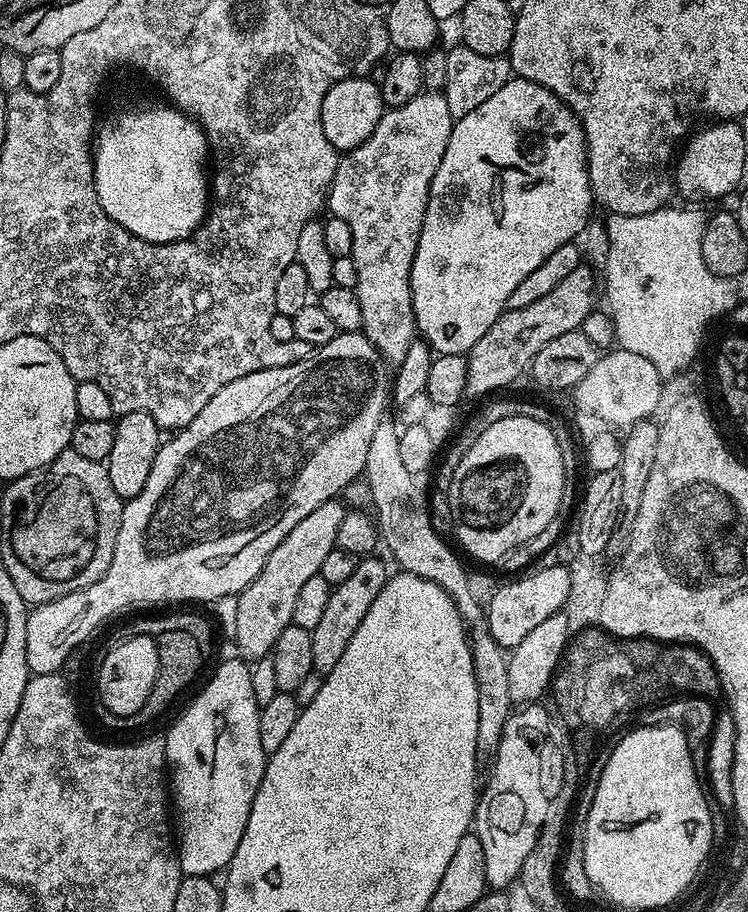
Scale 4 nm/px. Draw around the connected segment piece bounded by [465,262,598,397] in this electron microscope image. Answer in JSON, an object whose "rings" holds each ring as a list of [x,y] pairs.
{"rings":[[[581,262],[569,276],[563,278],[554,286],[545,297],[528,306],[508,308],[474,342],[474,346],[466,353],[468,369],[466,370],[465,393],[471,396],[484,396],[496,394],[499,388],[512,384],[520,375],[525,375],[526,369],[531,365],[543,346],[552,342],[559,335],[577,331],[583,324],[586,316],[594,309],[594,290],[598,288],[598,278],[594,276],[595,269],[587,263]]]}

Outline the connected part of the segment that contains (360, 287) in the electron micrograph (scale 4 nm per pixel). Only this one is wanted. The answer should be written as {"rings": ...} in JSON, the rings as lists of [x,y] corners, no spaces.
{"rings":[[[425,90],[410,98],[406,106],[388,108],[378,126],[374,126],[374,134],[337,159],[334,182],[328,191],[327,211],[342,218],[342,222],[350,226],[350,234],[354,234],[351,258],[354,270],[358,270],[355,289],[358,302],[362,302],[364,337],[376,347],[389,366],[399,366],[410,346],[418,339],[416,315],[412,309],[410,270],[414,266],[414,254],[418,250],[418,238],[426,218],[430,186],[434,182],[434,174],[438,174],[442,154],[446,154],[446,142],[450,142],[453,123],[443,91]]]}

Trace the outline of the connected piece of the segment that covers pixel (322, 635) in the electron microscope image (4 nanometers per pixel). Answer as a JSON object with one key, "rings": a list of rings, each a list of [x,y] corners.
{"rings":[[[361,559],[357,563],[354,574],[350,574],[350,578],[346,578],[346,582],[333,587],[330,603],[326,605],[318,626],[314,626],[310,630],[314,642],[315,671],[326,674],[330,670],[334,670],[334,665],[338,663],[338,658],[342,658],[342,653],[350,643],[350,638],[354,638],[358,626],[362,626],[362,618],[366,618],[366,610],[370,610],[374,598],[378,598],[378,594],[382,594],[382,586],[386,586],[390,569],[382,561],[376,559]]]}

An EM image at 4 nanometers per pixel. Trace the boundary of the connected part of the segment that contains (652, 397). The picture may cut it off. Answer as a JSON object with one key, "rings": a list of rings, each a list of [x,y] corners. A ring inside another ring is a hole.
{"rings":[[[617,347],[603,353],[590,366],[590,374],[582,378],[574,389],[576,404],[584,412],[597,416],[604,426],[631,426],[639,420],[655,417],[656,407],[660,404],[663,394],[662,377],[652,362],[646,362],[642,354],[630,354],[630,350]],[[616,351],[616,352],[614,352]],[[605,355],[605,356],[604,356]]]}

